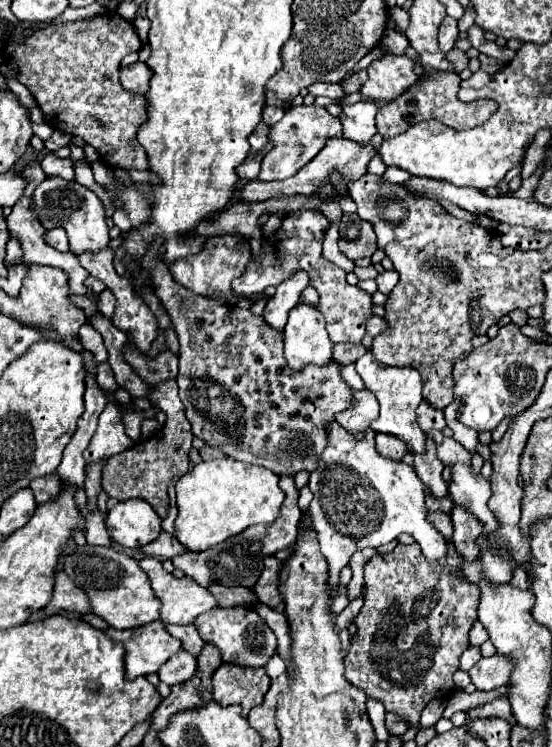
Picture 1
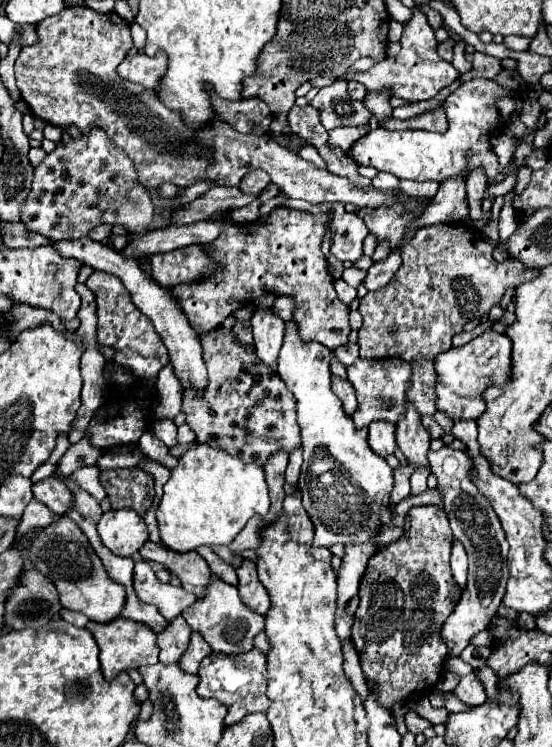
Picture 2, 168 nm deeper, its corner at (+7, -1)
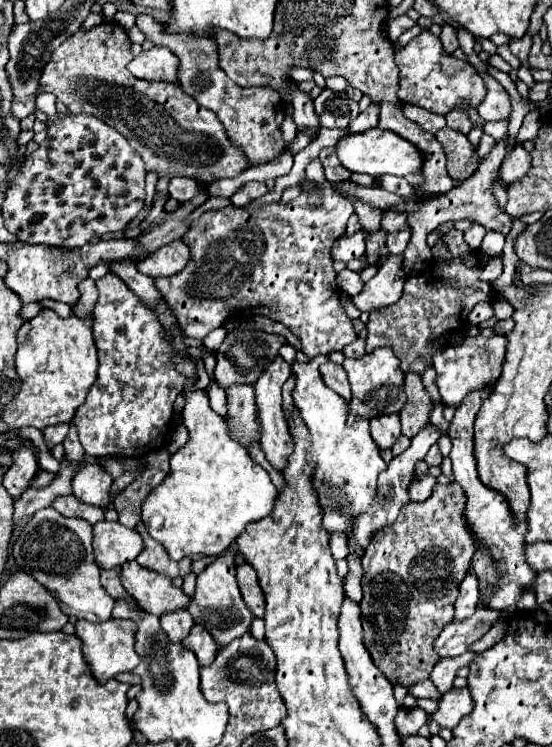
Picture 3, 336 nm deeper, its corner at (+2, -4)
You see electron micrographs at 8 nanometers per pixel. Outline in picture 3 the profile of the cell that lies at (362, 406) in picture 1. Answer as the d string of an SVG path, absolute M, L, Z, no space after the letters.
M325 362L321 366L321 376L325 380L325 384L335 390L339 396L343 396L347 402L351 400L351 384L347 380L347 372L343 372L343 368L335 362Z

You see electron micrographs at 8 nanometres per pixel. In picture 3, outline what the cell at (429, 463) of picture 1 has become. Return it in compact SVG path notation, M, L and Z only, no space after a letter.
M415 374L405 376L405 408L399 412L401 416L401 432L407 438L413 438L421 428L429 424L429 414L433 410L433 402L429 400L421 378Z

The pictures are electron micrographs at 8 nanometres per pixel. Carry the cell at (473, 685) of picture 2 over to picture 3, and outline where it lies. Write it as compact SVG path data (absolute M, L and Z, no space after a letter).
M451 688L449 692L443 694L439 702L439 710L433 714L433 720L441 728L455 728L463 716L467 716L473 708L471 692L467 688Z

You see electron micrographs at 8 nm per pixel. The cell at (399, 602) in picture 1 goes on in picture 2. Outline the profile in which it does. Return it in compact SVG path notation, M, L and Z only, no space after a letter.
M420 505L412 507L408 513L410 529L394 543L380 547L368 561L366 573L360 581L360 605L354 613L352 643L360 655L360 665L370 687L378 693L380 705L392 709L398 699L408 699L418 693L428 693L436 687L444 671L444 661L448 659L446 645L438 637L442 621L458 605L462 591L454 585L450 573L450 551L454 537L448 527L448 515L440 505Z

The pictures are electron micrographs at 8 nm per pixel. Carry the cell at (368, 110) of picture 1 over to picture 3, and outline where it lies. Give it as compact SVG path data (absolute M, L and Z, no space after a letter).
M325 88L315 100L315 112L323 128L347 128L359 116L359 104L349 100L345 92Z

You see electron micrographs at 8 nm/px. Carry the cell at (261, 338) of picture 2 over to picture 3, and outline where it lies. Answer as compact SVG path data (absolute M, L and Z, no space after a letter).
M277 356L269 364L269 368L263 372L263 376L255 382L255 400L257 400L257 410L259 410L257 418L261 424L261 448L277 472L283 472L283 468L287 466L287 456L291 456L291 450L293 450L293 440L291 440L287 420L281 410L281 386L285 384L289 376L291 376L291 366L281 356Z

